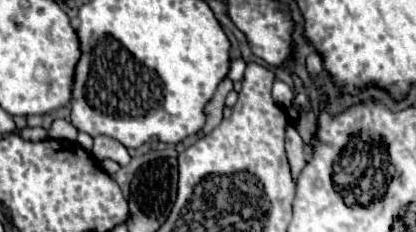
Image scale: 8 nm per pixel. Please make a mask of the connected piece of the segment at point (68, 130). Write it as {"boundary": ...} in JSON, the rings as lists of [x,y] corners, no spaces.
{"boundary":[[[57,119],[55,123],[53,123],[53,127],[49,129],[49,133],[51,133],[51,137],[53,139],[65,139],[65,141],[75,141],[77,139],[77,129],[69,123],[69,121],[61,121],[61,119]]]}

